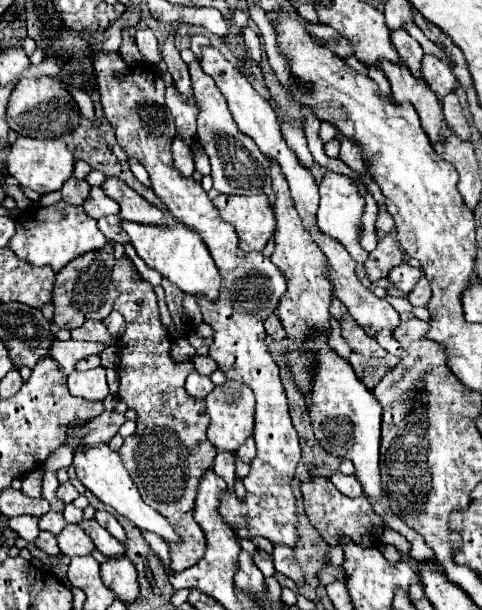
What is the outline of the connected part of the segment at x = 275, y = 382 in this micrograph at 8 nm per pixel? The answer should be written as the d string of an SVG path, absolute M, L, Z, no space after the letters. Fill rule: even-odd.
M118 54L110 56L94 56L94 70L98 80L98 92L102 110L108 122L114 128L116 140L122 150L136 158L150 174L152 188L166 204L170 214L198 230L202 240L206 242L222 278L220 294L216 300L208 300L206 296L196 296L196 302L202 310L204 322L214 328L214 342L210 344L210 356L216 360L218 368L226 374L226 378L248 384L256 396L256 458L250 464L250 474L244 478L246 500L240 502L234 492L226 490L222 494L220 514L230 526L238 526L238 534L242 538L264 536L274 544L286 544L290 548L296 546L296 498L292 494L290 482L294 478L294 468L300 460L298 434L292 426L288 414L288 402L284 394L284 386L280 382L278 364L274 362L268 346L264 322L244 308L264 308L264 318L268 318L282 294L286 292L286 280L278 266L270 262L270 258L260 252L244 252L238 246L238 236L230 224L218 220L218 210L212 200L194 178L182 176L174 168L172 160L172 140L176 136L176 126L170 116L170 110L164 104L164 82L154 66L142 66L142 72L136 74L136 68L130 68Z

